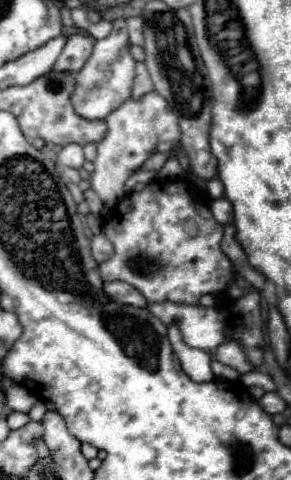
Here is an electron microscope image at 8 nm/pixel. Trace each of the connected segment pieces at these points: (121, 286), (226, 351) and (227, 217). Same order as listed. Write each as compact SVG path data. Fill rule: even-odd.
M106 282L104 292L106 292L106 296L110 296L112 300L116 300L120 304L130 304L130 306L138 306L138 308L148 306L148 300L134 286L130 286L126 282Z
M236 340L218 346L214 352L210 352L210 356L212 356L212 360L218 360L218 362L222 362L222 364L234 368L234 370L238 370L240 374L246 374L246 372L252 370L250 362L246 360L244 348Z
M226 198L212 200L210 210L212 210L214 218L216 218L220 224L232 224L232 220L234 220L234 216L232 216L232 204L230 204Z

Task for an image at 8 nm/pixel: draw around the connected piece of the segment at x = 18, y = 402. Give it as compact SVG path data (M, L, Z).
M12 384L6 388L6 404L16 412L28 412L36 398L30 394L28 388L22 388L20 384Z

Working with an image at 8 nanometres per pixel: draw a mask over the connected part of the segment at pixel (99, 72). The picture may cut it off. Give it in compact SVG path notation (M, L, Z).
M118 18L112 22L112 32L106 38L94 42L94 50L88 62L76 74L76 86L70 98L76 114L86 120L104 120L110 112L114 112L120 104L124 104L130 98L134 78L136 78L136 60L130 54L126 20Z

